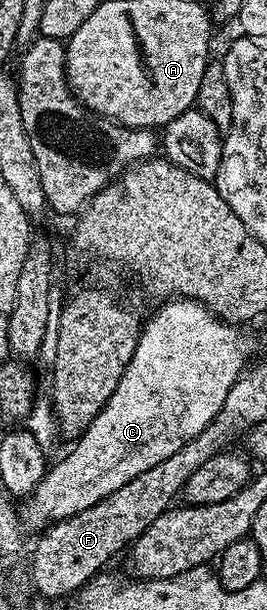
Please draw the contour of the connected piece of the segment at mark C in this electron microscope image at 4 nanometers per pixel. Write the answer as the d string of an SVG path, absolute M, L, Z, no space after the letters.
M191 298L168 300L161 306L164 307L153 316L152 323L141 329L134 356L102 412L98 412L96 419L75 439L73 446L76 447L65 458L53 461L34 492L19 503L18 517L25 527L43 532L56 522L86 512L86 508L98 504L110 496L110 492L118 492L118 488L134 480L134 476L142 476L142 472L154 468L154 464L162 464L166 456L174 456L174 452L194 440L194 436L218 416L226 392L230 392L245 373L249 365L248 338L239 325L224 322Z

